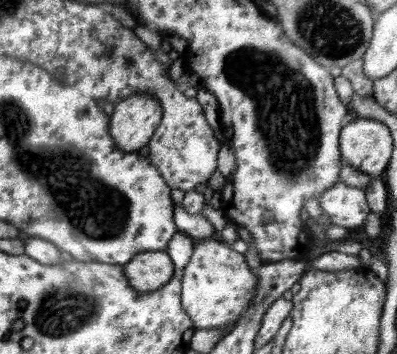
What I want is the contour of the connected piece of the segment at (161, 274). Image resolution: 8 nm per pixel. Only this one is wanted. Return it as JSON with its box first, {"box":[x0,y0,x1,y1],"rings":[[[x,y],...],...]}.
{"box":[124,251,174,293],"rings":[[[144,251],[124,264],[129,286],[141,293],[155,291],[173,278],[174,265],[166,251]]]}

